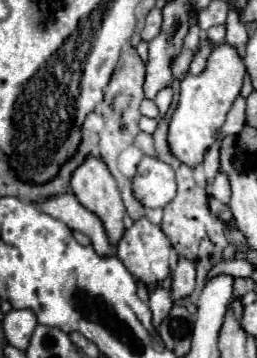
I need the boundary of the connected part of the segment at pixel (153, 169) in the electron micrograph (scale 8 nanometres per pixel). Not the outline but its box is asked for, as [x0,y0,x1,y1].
[132,156,176,208]

